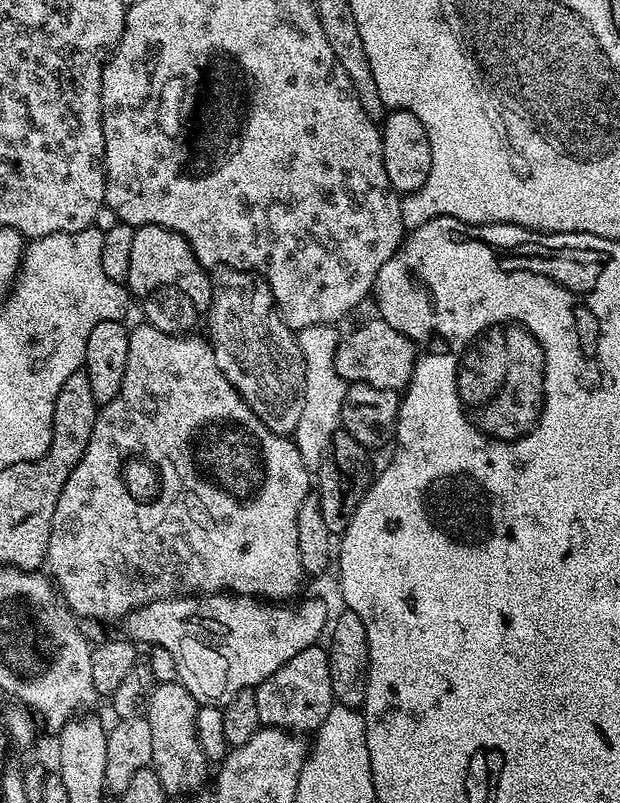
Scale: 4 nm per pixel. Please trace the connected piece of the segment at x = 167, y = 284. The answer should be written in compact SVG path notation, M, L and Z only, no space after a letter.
M153 224L136 229L130 249L126 288L137 298L143 298L158 288L177 288L182 290L182 294L186 294L186 298L190 298L190 302L194 302L198 310L207 310L212 305L212 276L209 269L201 266L182 234L178 234L173 228Z

